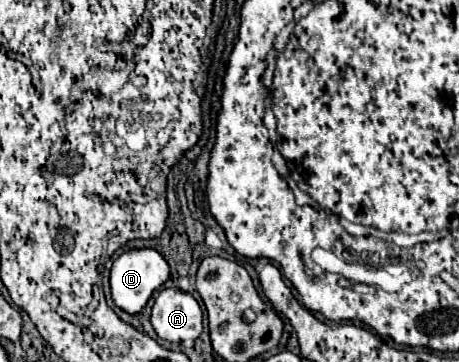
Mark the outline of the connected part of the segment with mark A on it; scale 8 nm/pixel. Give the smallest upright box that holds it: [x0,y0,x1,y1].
[151,288,203,344]

